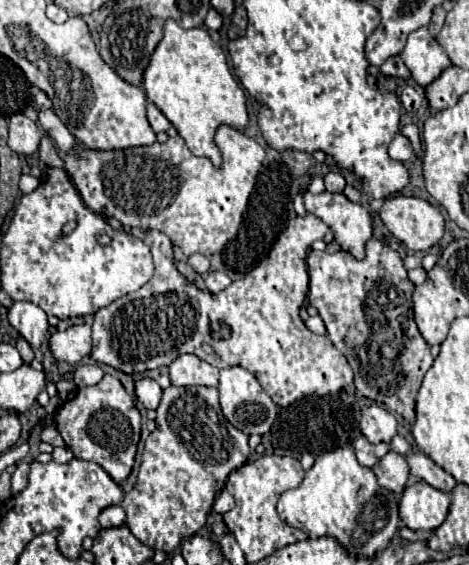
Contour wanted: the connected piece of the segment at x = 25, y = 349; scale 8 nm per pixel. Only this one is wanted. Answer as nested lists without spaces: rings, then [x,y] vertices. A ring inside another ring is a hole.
[[[18,338],[18,340],[16,340],[16,348],[18,348],[18,352],[20,352],[20,356],[22,356],[24,364],[26,364],[26,366],[30,366],[30,364],[32,364],[32,360],[34,360],[34,352],[32,352],[30,344],[26,344],[26,340]]]

